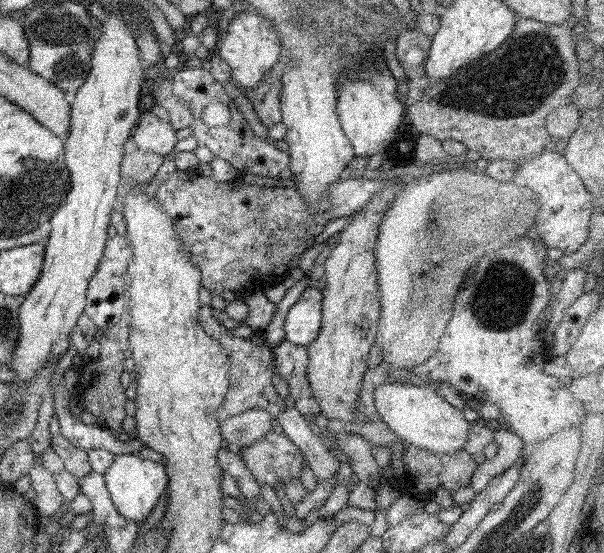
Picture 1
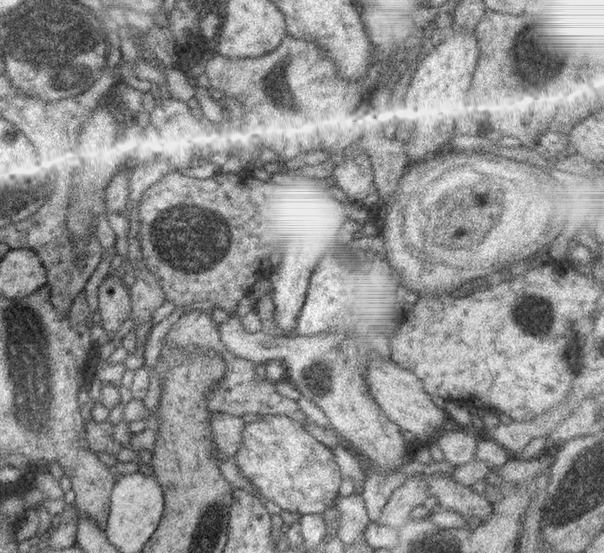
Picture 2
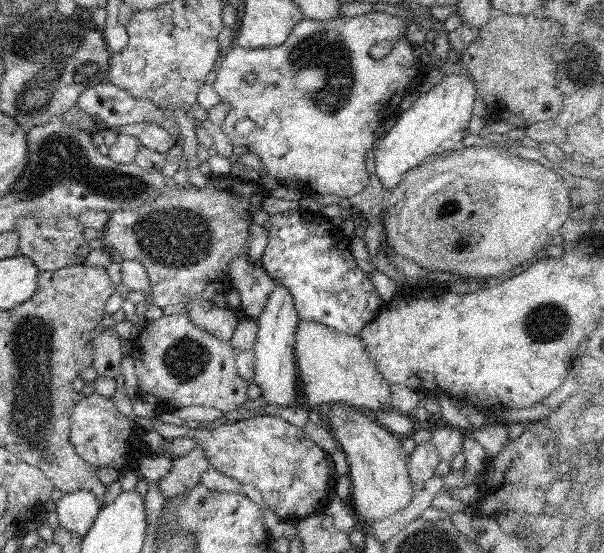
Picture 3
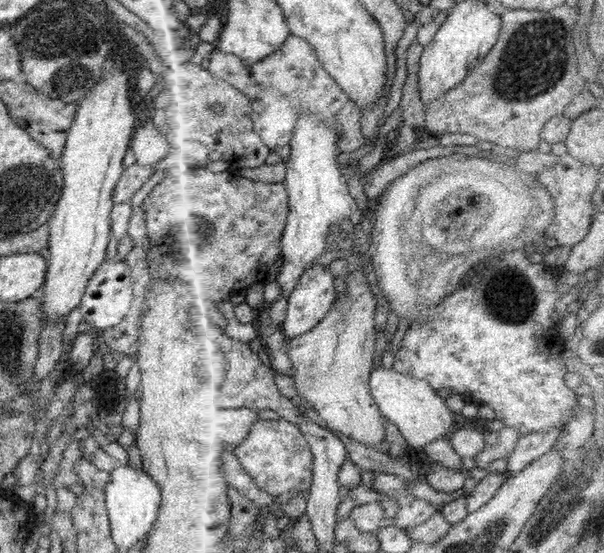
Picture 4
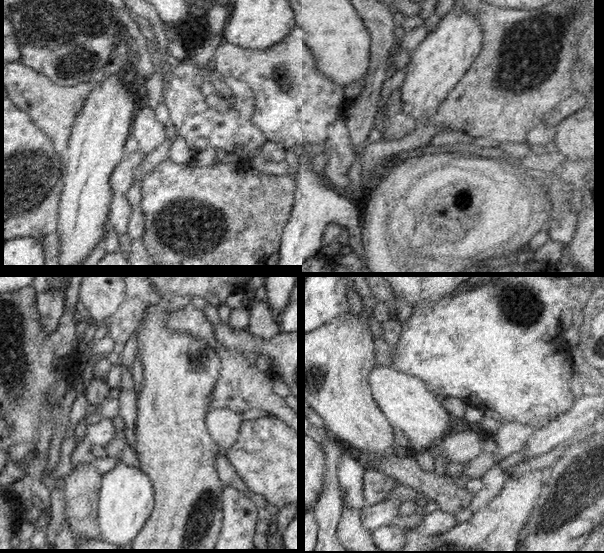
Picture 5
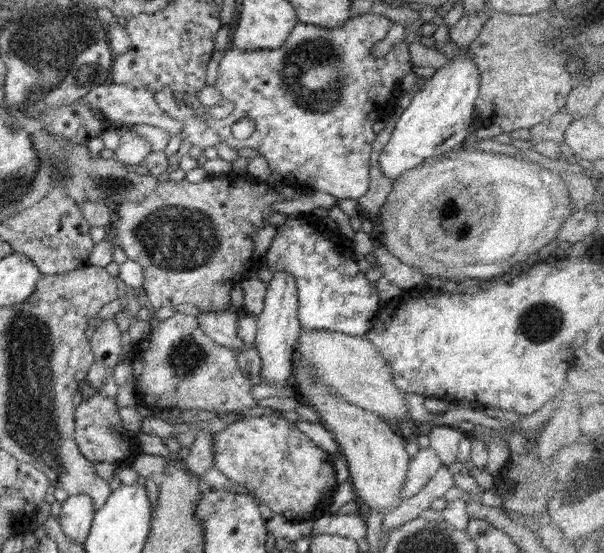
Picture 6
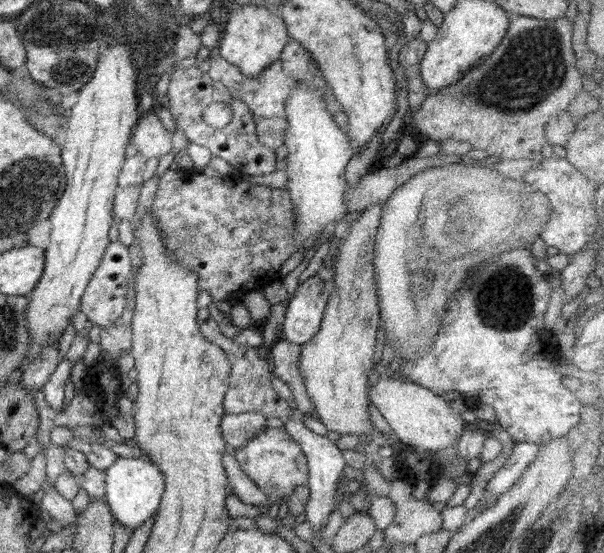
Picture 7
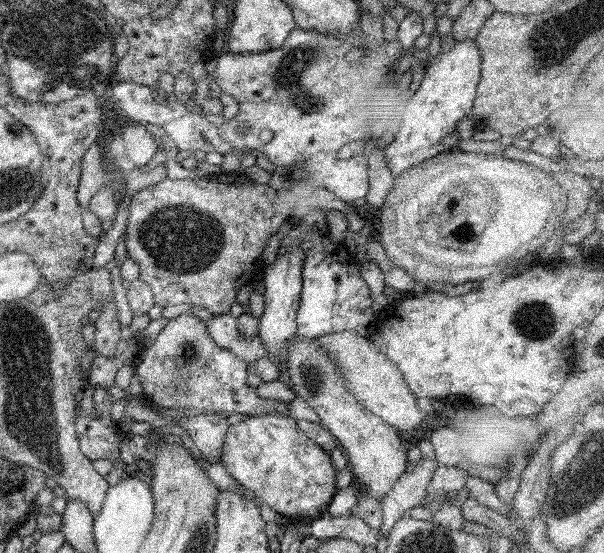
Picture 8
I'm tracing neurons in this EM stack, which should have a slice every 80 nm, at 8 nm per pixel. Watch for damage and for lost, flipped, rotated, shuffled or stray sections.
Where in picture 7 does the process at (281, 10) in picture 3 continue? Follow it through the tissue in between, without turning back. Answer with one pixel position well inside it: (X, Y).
(255, 38)

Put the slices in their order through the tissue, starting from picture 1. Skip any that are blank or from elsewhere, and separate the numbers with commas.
1, 7, 4, 5, 2, 8, 6, 3

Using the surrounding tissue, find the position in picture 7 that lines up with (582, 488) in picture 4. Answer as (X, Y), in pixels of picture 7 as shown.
(582, 493)

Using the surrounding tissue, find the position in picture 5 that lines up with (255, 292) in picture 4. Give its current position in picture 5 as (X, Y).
(250, 292)

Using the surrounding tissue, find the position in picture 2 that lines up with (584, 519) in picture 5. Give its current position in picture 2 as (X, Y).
(588, 521)

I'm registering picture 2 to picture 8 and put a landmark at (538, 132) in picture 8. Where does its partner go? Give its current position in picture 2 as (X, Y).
(544, 130)

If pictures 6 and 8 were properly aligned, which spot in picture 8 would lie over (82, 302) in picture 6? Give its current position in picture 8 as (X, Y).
(82, 302)

